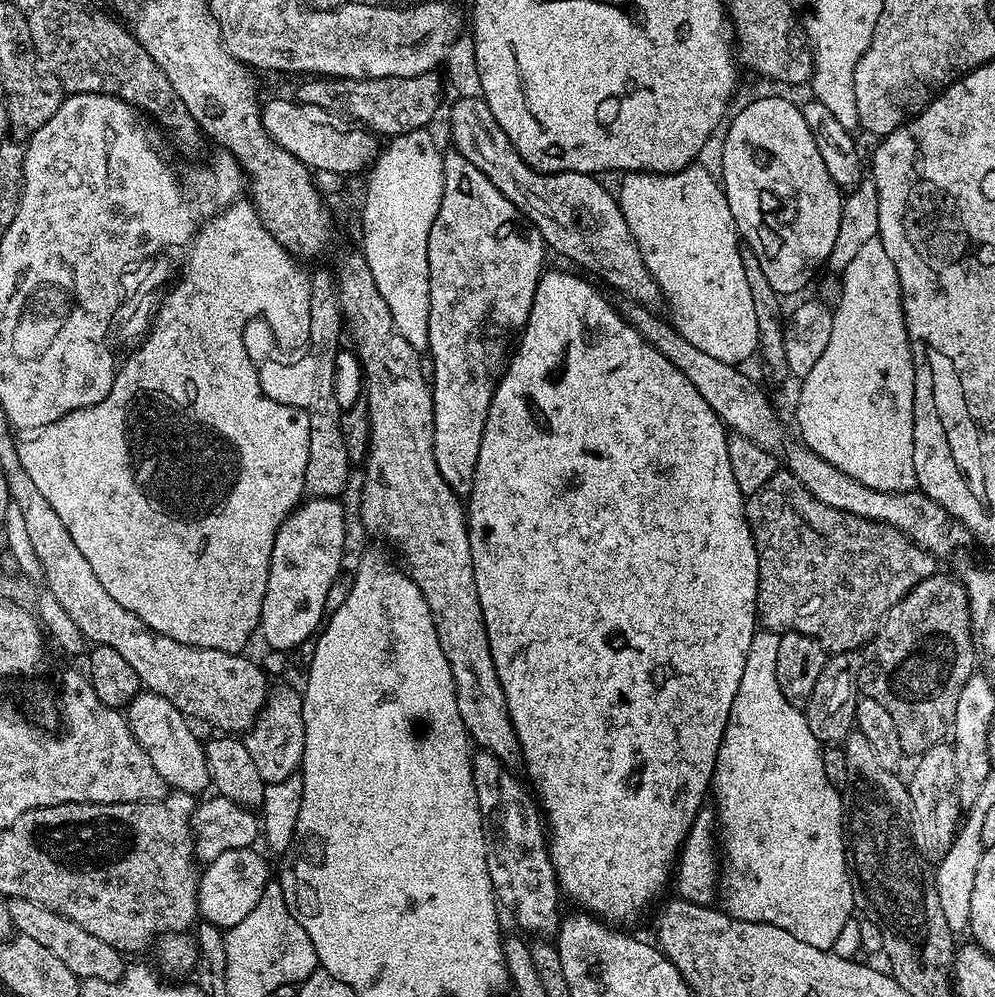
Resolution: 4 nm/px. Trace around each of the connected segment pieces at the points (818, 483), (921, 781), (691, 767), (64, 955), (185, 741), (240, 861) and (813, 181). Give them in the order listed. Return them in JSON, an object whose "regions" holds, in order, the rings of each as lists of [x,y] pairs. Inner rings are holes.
{"regions":[[[[795,443],[788,448],[787,471],[791,472],[794,478],[798,478],[798,482],[802,482],[802,486],[810,490],[814,498],[818,498],[818,502],[826,502],[826,506],[842,510],[846,514],[894,526],[899,532],[910,537],[919,548],[937,558],[950,555],[955,548],[962,547],[970,540],[968,529],[963,524],[956,523],[949,512],[942,510],[938,502],[934,502],[923,492],[883,492],[870,486],[862,486],[862,482],[850,478],[850,474],[842,474],[838,466],[830,466],[822,457],[814,454],[814,450],[810,450],[807,444]]],[[[941,742],[919,753],[917,760],[920,761],[913,766],[912,777],[906,780],[912,807],[912,841],[925,862],[939,862],[946,858],[962,823],[957,775],[954,771],[954,750],[951,743]]],[[[545,271],[534,290],[534,302],[519,333],[520,345],[516,353],[511,353],[502,375],[497,379],[496,389],[492,392],[490,410],[486,414],[486,426],[482,430],[482,446],[478,446],[478,466],[474,470],[472,490],[466,497],[466,519],[468,537],[470,538],[470,554],[474,562],[474,586],[478,586],[478,602],[482,606],[482,618],[486,622],[486,638],[490,642],[490,658],[494,658],[494,670],[498,674],[498,682],[502,682],[502,690],[506,694],[508,713],[520,743],[520,756],[524,768],[528,771],[527,779],[532,779],[535,799],[546,817],[546,835],[548,852],[552,856],[552,865],[556,871],[556,883],[565,897],[576,903],[575,907],[587,910],[591,915],[613,925],[628,926],[631,920],[640,916],[640,911],[663,890],[669,887],[674,876],[680,848],[688,837],[694,818],[705,807],[704,795],[709,795],[710,785],[716,775],[716,759],[724,731],[730,718],[730,706],[734,702],[734,694],[738,694],[738,686],[742,682],[742,670],[746,670],[746,653],[750,651],[750,642],[758,631],[758,613],[756,610],[756,591],[758,590],[758,554],[752,531],[748,525],[746,497],[738,486],[738,478],[734,478],[734,470],[730,466],[730,450],[728,449],[729,429],[710,410],[710,402],[698,394],[694,382],[674,366],[674,362],[666,362],[634,326],[630,326],[620,315],[617,305],[611,304],[594,285],[591,279],[583,280],[572,272]]],[[[9,899],[8,909],[13,929],[21,936],[34,938],[34,942],[39,942],[41,946],[46,946],[46,950],[51,950],[55,956],[62,958],[62,962],[70,966],[70,970],[77,978],[119,980],[123,976],[126,967],[125,957],[117,952],[114,946],[106,946],[102,938],[94,938],[90,930],[82,930],[78,922],[70,922],[70,918],[54,910],[46,910],[29,900]]],[[[141,690],[128,703],[126,719],[134,738],[140,743],[142,750],[146,750],[154,770],[162,774],[169,789],[200,794],[204,787],[209,787],[210,777],[204,744],[192,733],[193,725],[169,700],[153,692]]],[[[253,847],[223,851],[205,865],[200,875],[198,894],[198,914],[205,923],[221,930],[233,928],[261,901],[271,877],[267,862],[256,851]]],[[[760,96],[757,100],[750,101],[736,117],[733,115],[727,121],[728,133],[724,136],[724,149],[720,152],[721,173],[719,172],[719,175],[722,177],[726,202],[730,202],[730,214],[734,214],[736,231],[747,248],[757,255],[767,281],[781,298],[787,298],[787,296],[794,295],[795,292],[802,291],[815,278],[816,271],[827,265],[830,254],[834,250],[834,238],[838,238],[838,222],[842,218],[842,206],[844,205],[842,189],[834,182],[834,178],[830,178],[826,170],[826,162],[822,162],[822,154],[818,154],[814,134],[810,134],[810,126],[806,126],[806,118],[802,118],[800,109],[799,103],[791,104],[784,96]]]]}

